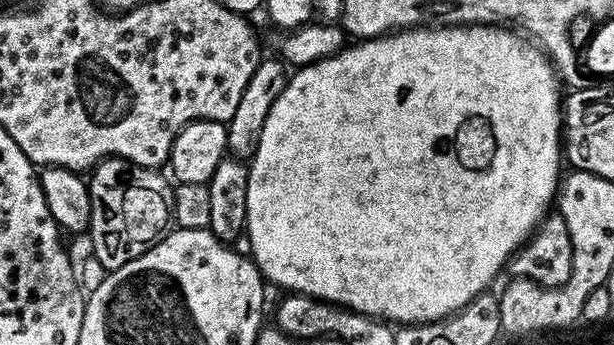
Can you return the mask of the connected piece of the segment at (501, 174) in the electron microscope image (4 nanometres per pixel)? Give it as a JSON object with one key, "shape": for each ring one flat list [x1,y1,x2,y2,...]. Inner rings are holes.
{"shape":[[441,23,435,29,415,27,400,29,396,33,388,33,385,37,373,37,367,41,347,44,340,52,331,57,320,59,311,65,295,68,289,74,284,91,280,91,280,99,272,103,272,111,268,111,268,119,264,119,264,131,260,135,260,147,256,147,252,160,249,162,247,187,247,217,245,236,250,236,249,256,262,272,263,278,271,286,279,285,290,293,303,293,305,297,315,297,317,301,330,301,333,305,340,305,344,309,351,309,369,317,379,318,387,323,395,323,405,327,408,325,428,325,441,322,457,313,472,299,487,292,490,284,498,277,501,269,507,268,511,257,517,253,521,245,525,245,534,234,538,224,544,220,546,214,551,212,558,195,558,186,564,176,564,89,558,86,559,74,556,72,551,60,533,40,527,39,521,32,510,27,500,25,452,25]]}

